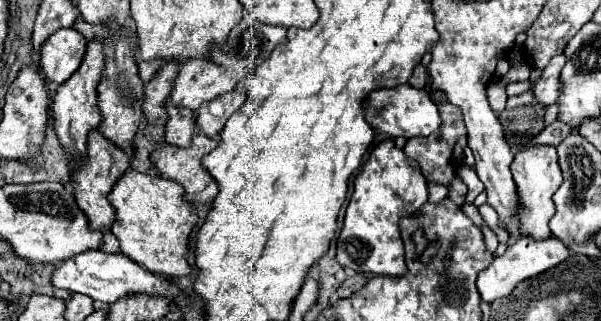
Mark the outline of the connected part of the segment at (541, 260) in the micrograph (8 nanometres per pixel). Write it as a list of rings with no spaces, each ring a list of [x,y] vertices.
[[[550,236],[550,240],[528,240],[528,238],[520,238],[516,240],[516,244],[508,246],[506,254],[502,256],[496,256],[492,260],[492,264],[488,268],[484,268],[476,280],[476,286],[478,286],[478,292],[482,296],[484,302],[492,302],[496,298],[502,298],[502,296],[508,296],[512,292],[512,288],[524,280],[524,278],[532,278],[560,262],[564,262],[568,258],[568,248],[556,240],[554,236]]]

